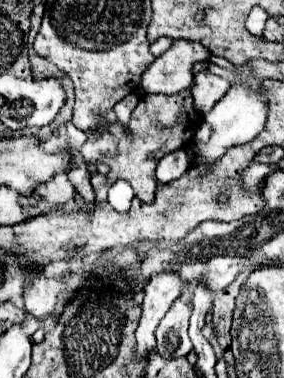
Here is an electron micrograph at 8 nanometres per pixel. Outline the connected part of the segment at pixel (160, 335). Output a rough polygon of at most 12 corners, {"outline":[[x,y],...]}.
{"outline":[[176,299],[156,327],[156,353],[168,361],[192,351],[190,305]]}

